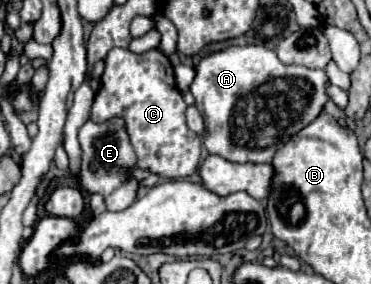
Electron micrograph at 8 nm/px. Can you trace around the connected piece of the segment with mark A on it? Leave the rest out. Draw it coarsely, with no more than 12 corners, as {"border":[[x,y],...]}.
{"border":[[265,46],[201,58],[189,86],[203,144],[271,162],[317,118],[323,70]]}

